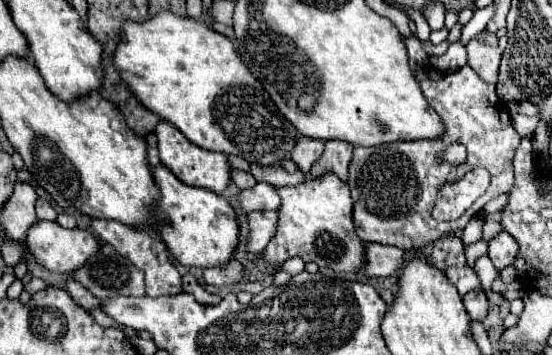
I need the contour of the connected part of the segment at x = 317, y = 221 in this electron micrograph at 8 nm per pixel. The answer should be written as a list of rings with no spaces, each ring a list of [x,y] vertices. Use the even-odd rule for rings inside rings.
[[[327,174],[321,180],[307,180],[297,186],[277,188],[281,196],[279,226],[275,238],[265,248],[265,258],[255,262],[263,274],[271,274],[285,260],[299,256],[303,262],[315,262],[319,268],[335,272],[359,272],[365,258],[365,242],[357,236],[353,224],[353,200],[349,186]]]

